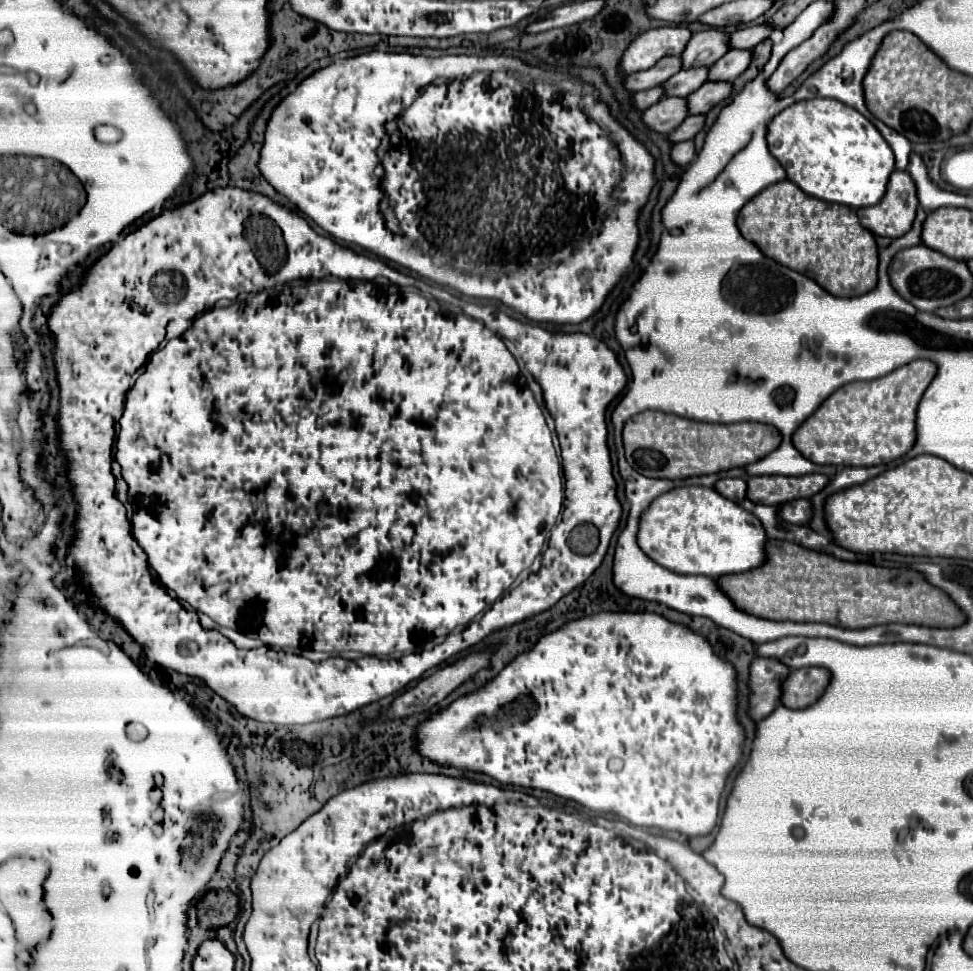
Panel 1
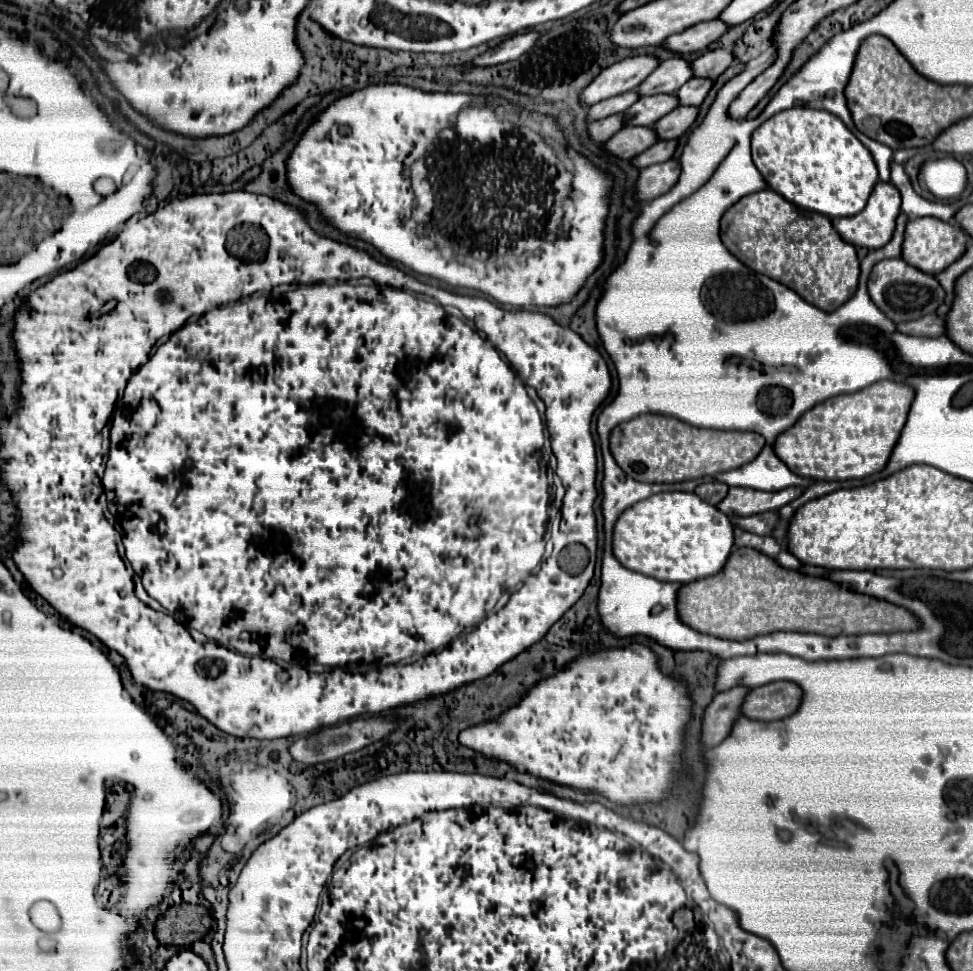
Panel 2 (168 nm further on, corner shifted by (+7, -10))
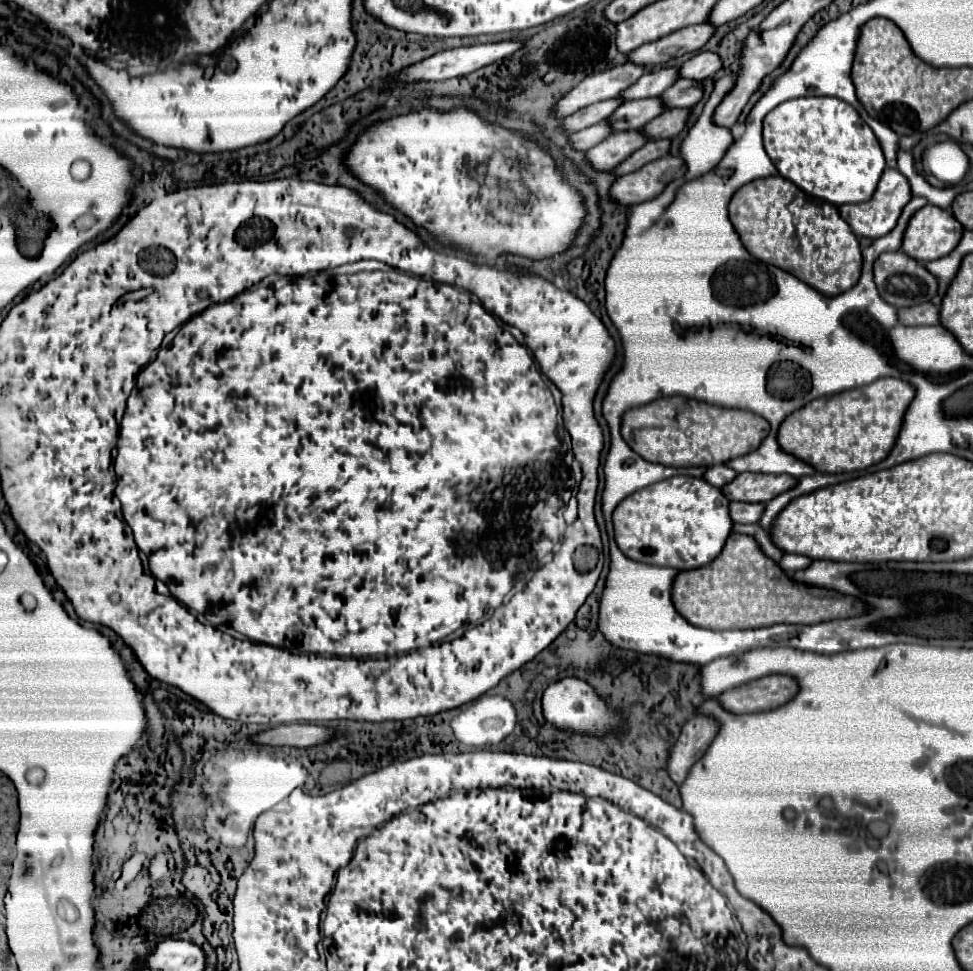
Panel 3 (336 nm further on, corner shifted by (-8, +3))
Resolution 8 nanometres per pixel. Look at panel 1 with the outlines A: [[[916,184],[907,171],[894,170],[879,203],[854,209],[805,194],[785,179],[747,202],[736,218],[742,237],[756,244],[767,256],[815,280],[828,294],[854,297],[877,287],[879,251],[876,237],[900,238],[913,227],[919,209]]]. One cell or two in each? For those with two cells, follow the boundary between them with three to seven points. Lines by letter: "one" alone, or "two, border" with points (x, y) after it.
A: two, border (856, 209), (858, 221), (876, 236)

